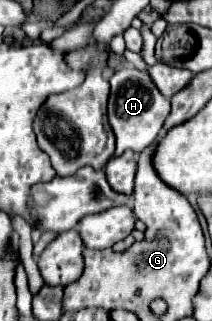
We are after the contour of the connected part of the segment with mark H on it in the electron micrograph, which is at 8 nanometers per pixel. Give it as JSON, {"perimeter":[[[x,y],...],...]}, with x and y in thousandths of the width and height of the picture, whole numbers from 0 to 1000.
{"perimeter":[[[585,209],[547,221],[519,246],[519,308],[509,308],[509,371],[547,421],[547,483],[623,464],[660,477],[708,452],[755,414],[783,364],[802,352],[802,315],[745,283],[698,221],[651,221],[632,209]]]}

